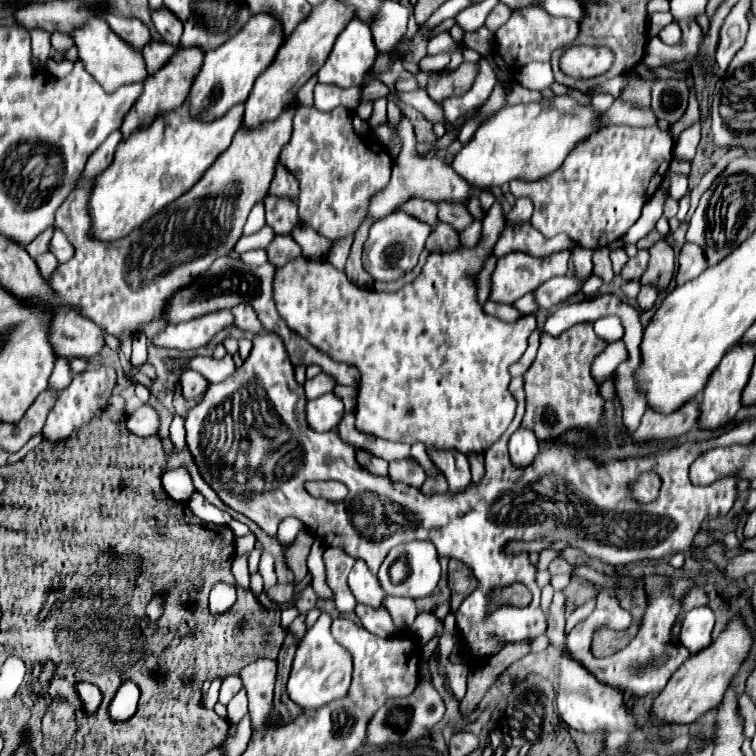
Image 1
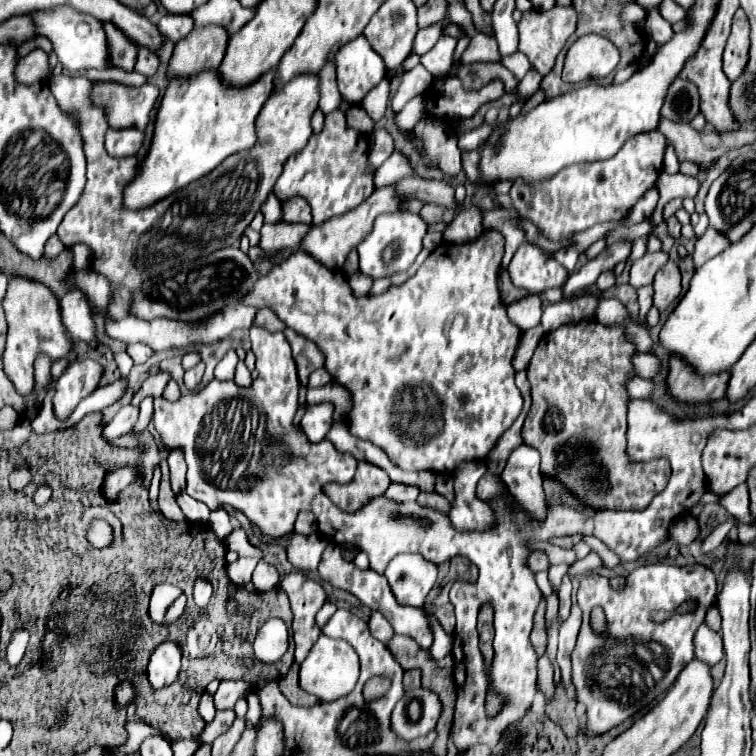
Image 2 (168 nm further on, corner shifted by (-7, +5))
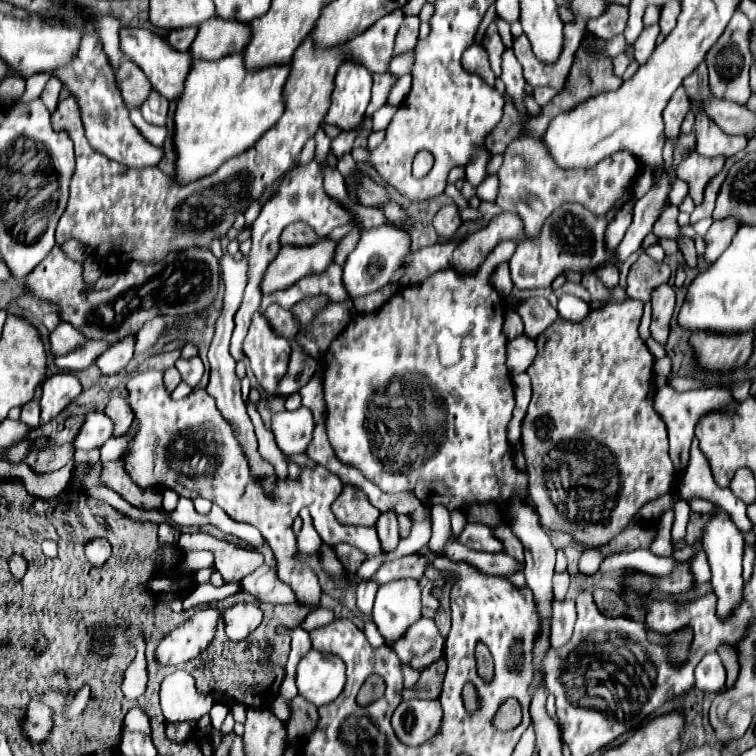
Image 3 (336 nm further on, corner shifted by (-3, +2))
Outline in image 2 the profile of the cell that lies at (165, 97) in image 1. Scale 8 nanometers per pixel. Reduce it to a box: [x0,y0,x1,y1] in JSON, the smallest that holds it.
[167,28,227,78]

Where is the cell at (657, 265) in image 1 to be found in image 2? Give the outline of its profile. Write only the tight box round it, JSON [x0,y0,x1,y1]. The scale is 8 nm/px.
[653,258,681,310]

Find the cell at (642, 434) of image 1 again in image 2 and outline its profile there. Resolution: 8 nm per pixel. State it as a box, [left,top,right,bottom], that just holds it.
[665,356,729,404]

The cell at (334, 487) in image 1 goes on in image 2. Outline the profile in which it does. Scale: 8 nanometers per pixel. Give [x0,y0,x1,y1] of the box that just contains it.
[323,460,391,510]

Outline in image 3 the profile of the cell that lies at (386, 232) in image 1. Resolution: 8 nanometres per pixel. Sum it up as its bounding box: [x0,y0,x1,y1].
[343,225,409,299]

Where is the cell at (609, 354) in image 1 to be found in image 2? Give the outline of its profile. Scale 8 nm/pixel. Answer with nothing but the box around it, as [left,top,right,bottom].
[631,352,659,380]

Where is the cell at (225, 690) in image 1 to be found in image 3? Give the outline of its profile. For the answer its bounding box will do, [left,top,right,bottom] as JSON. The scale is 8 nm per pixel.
[211,703,229,729]

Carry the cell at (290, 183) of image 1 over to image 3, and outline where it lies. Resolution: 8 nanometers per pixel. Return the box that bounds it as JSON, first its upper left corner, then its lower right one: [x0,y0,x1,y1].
[279,223,319,247]

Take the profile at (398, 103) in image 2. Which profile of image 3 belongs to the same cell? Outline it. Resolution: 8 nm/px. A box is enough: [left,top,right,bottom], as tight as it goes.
[373,105,397,131]

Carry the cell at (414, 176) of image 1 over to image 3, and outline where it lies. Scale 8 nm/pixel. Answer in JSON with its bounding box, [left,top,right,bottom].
[261,239,335,295]

